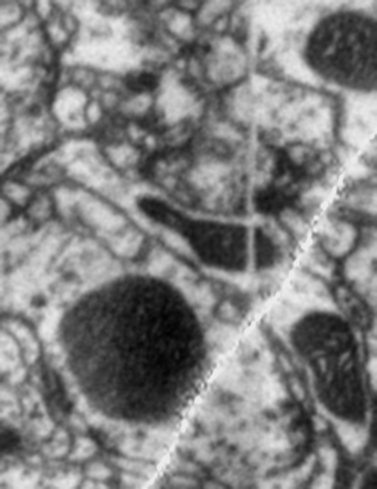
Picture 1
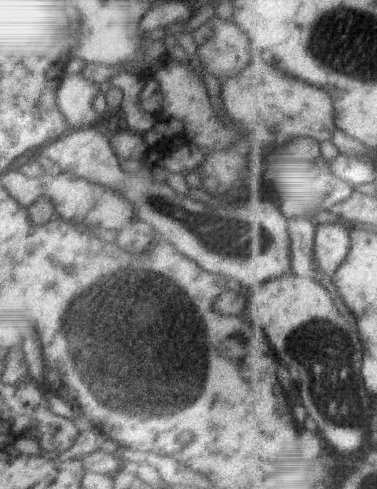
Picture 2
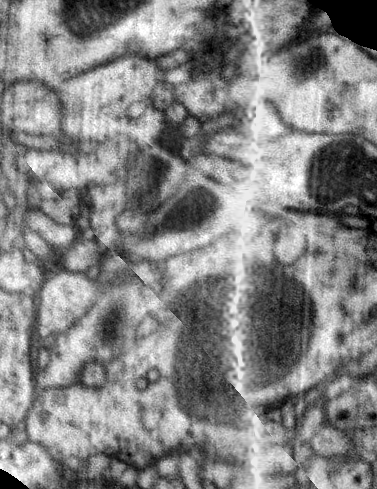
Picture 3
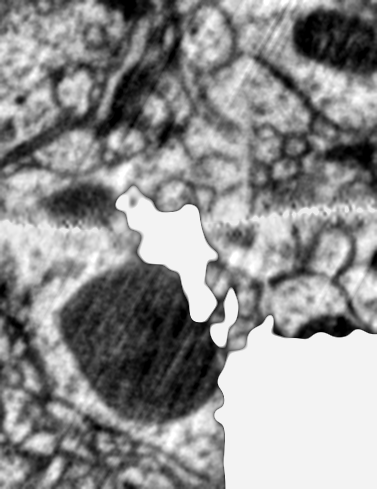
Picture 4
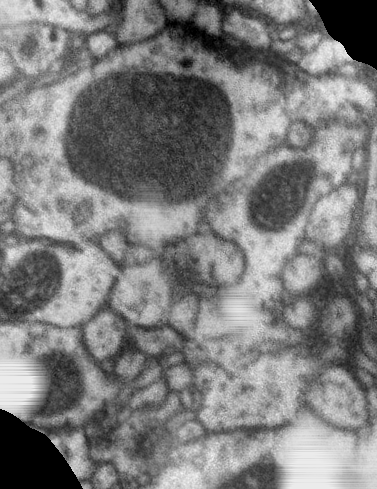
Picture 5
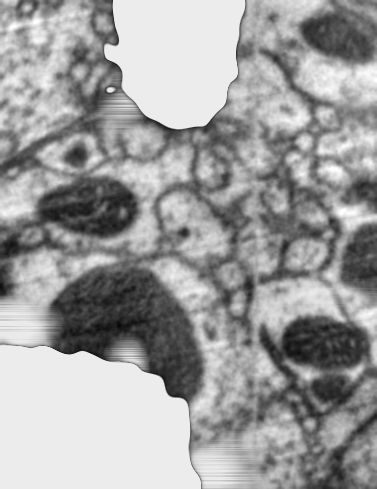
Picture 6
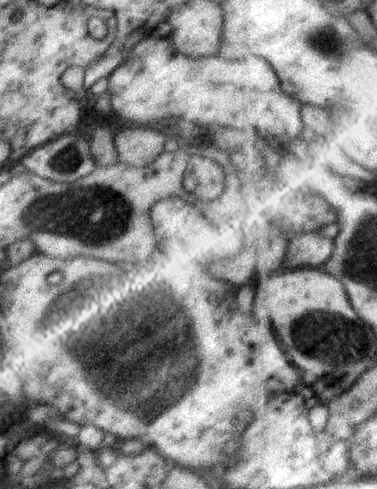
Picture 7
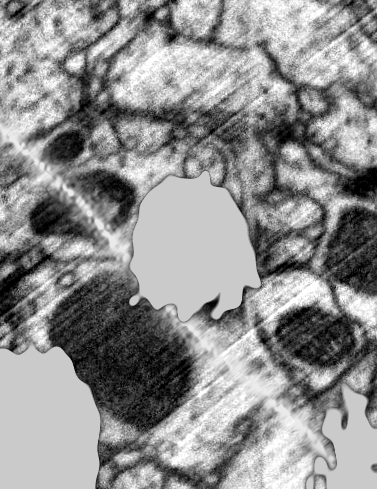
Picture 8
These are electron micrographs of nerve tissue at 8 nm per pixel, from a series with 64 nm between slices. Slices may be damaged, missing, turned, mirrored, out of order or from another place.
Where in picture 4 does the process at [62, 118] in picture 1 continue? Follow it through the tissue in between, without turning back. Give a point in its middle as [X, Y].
[73, 91]

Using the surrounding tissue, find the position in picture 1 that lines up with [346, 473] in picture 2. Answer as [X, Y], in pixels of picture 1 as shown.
[350, 466]

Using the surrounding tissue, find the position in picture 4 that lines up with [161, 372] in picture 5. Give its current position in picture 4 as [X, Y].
[294, 185]

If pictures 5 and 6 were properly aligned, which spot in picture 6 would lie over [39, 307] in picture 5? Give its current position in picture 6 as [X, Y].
[332, 319]

